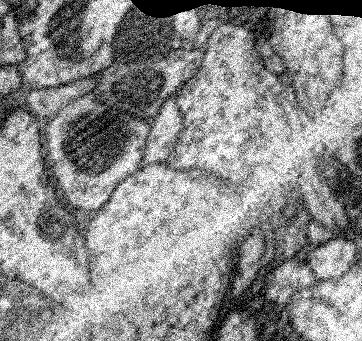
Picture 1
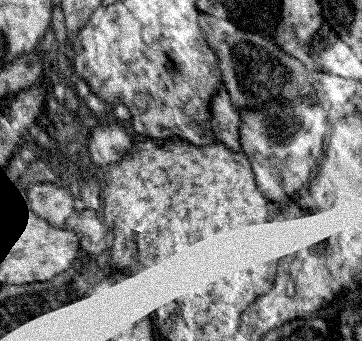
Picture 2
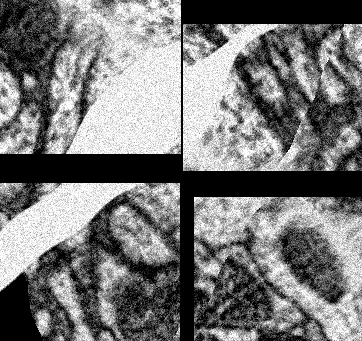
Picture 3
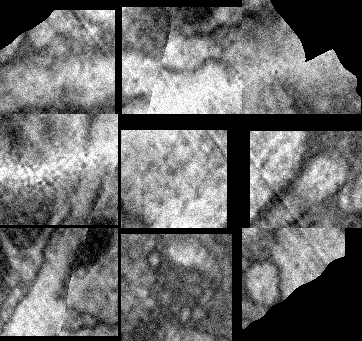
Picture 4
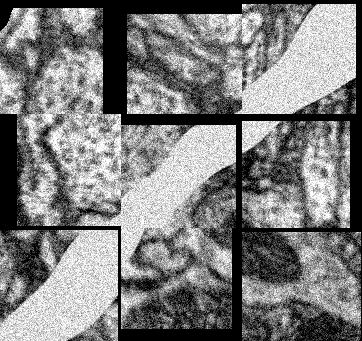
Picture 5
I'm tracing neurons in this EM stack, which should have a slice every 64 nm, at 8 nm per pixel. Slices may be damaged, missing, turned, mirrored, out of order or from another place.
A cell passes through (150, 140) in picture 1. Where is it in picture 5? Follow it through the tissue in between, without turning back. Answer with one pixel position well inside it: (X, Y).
(158, 255)

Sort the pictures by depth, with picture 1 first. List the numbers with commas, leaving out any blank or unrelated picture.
1, 2, 4, 3, 5

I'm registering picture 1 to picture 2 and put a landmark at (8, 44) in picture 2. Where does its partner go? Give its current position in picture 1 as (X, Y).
(353, 151)

